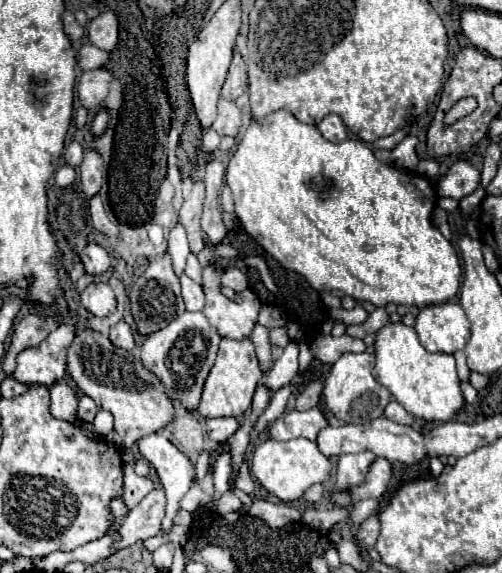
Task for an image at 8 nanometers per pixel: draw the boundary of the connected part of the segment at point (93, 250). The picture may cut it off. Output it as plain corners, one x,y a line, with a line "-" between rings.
89,243
83,251
81,251
81,261
85,265
85,271
89,275
103,275
111,269
111,257
109,253
97,245
97,243

